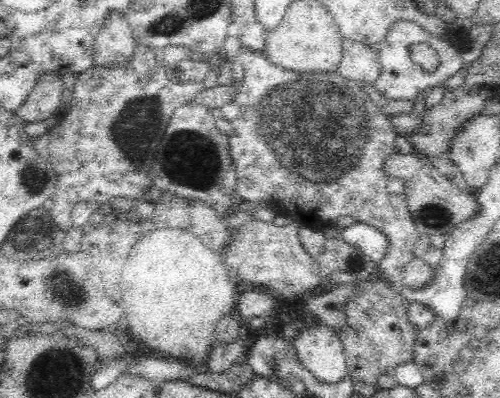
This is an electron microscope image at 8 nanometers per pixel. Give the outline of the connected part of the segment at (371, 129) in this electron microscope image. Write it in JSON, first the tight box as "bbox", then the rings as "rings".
{"bbox":[229,40,422,294],"rings":[[[240,40],[240,50],[236,60],[243,64],[244,78],[246,88],[246,95],[243,99],[244,106],[241,110],[239,117],[233,120],[233,130],[229,133],[229,153],[235,167],[237,168],[238,180],[235,190],[235,196],[239,200],[273,200],[277,204],[277,208],[280,212],[285,210],[291,210],[292,212],[300,212],[301,208],[306,208],[306,212],[310,208],[318,208],[316,210],[316,218],[320,222],[328,222],[328,220],[336,220],[340,216],[352,216],[356,218],[358,223],[365,222],[371,224],[376,228],[379,228],[389,240],[389,249],[384,255],[384,258],[378,263],[378,273],[381,277],[386,278],[390,284],[394,285],[394,293],[400,294],[400,290],[403,288],[402,276],[403,268],[416,256],[414,250],[416,250],[416,244],[420,242],[422,234],[412,220],[410,211],[406,206],[404,195],[398,193],[390,193],[386,189],[386,181],[389,179],[388,175],[384,173],[384,156],[396,152],[394,149],[394,139],[397,134],[394,133],[394,128],[390,123],[390,118],[377,107],[369,99],[369,96],[364,92],[364,89],[356,81],[349,81],[342,78],[335,71],[329,73],[314,73],[314,72],[294,72],[287,68],[282,68],[273,62],[270,62],[263,52],[254,51],[248,48]]]}

